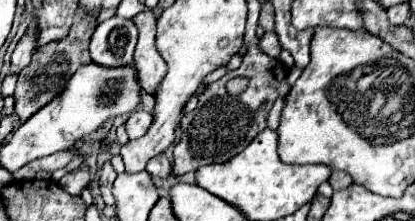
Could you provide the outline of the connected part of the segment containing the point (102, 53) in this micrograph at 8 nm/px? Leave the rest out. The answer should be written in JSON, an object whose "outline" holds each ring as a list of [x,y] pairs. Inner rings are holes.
{"outline":[[[113,16],[97,24],[89,42],[91,60],[107,68],[133,64],[133,50],[137,44],[137,36],[139,32],[135,22],[127,18]]]}

